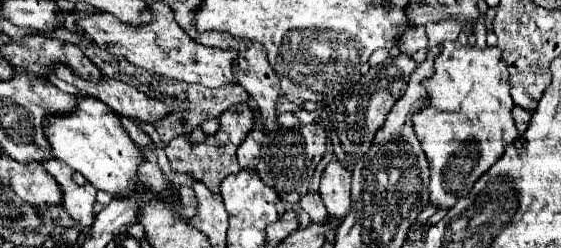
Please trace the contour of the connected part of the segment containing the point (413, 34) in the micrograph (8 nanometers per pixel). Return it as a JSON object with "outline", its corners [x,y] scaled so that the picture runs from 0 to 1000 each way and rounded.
{"outline":[[[727,105],[727,121],[709,161],[713,210],[734,226],[742,202],[759,194],[759,113],[756,105]]]}

